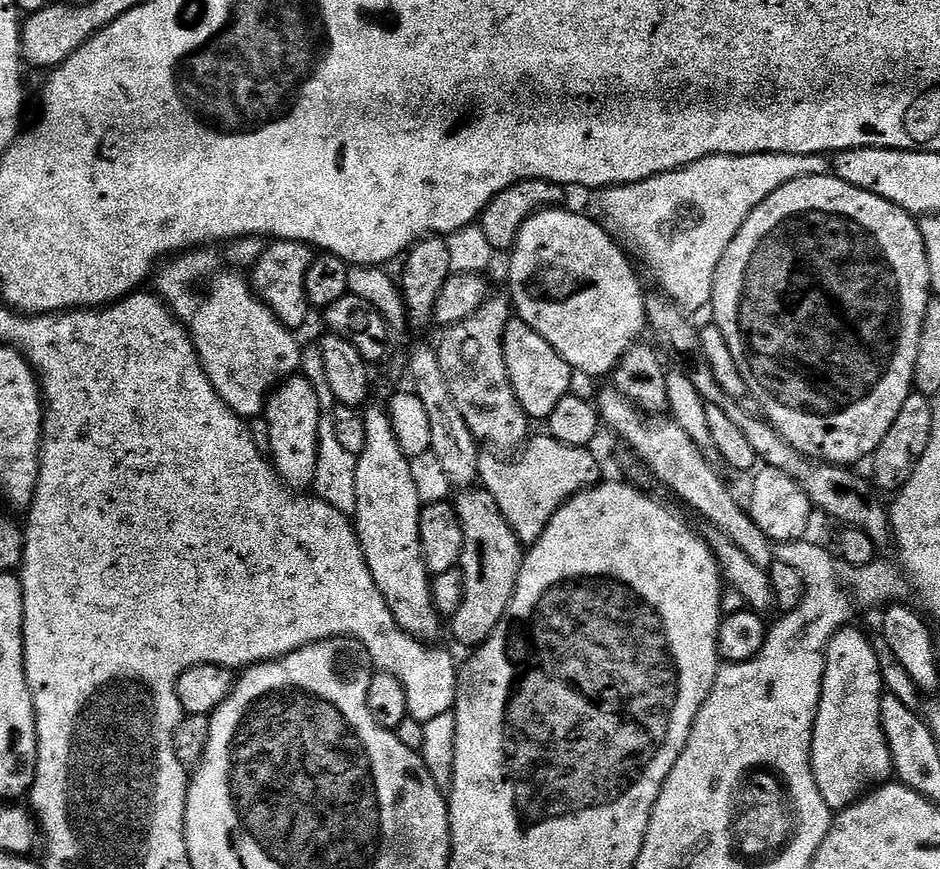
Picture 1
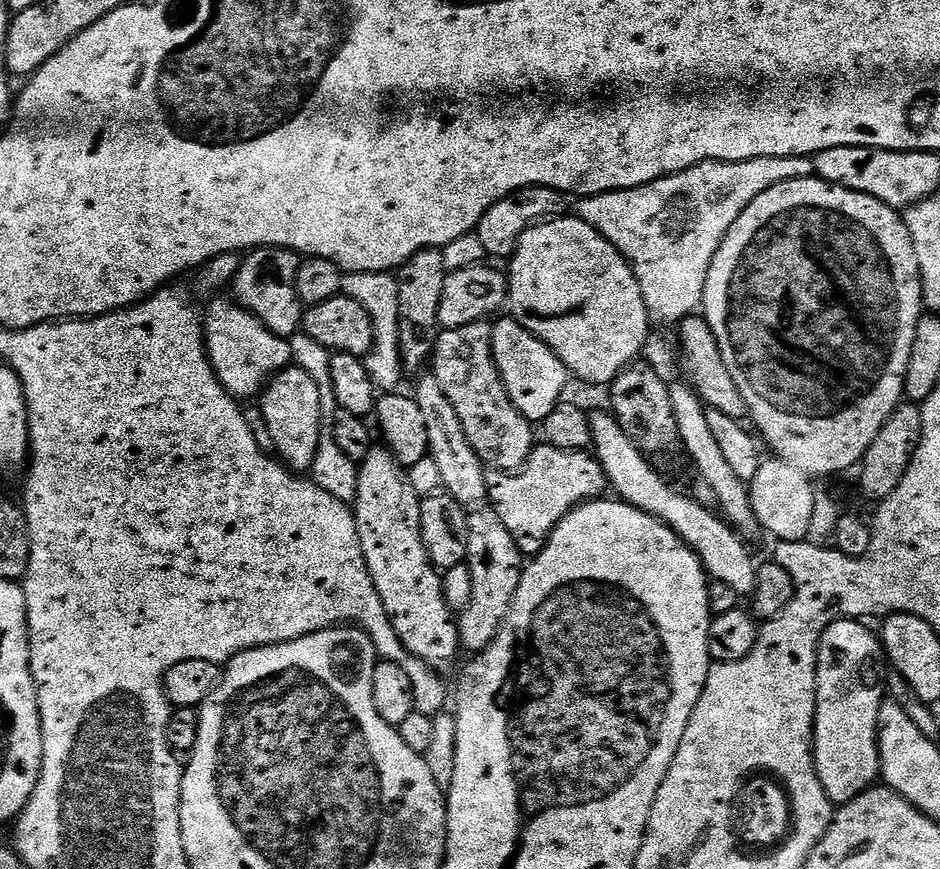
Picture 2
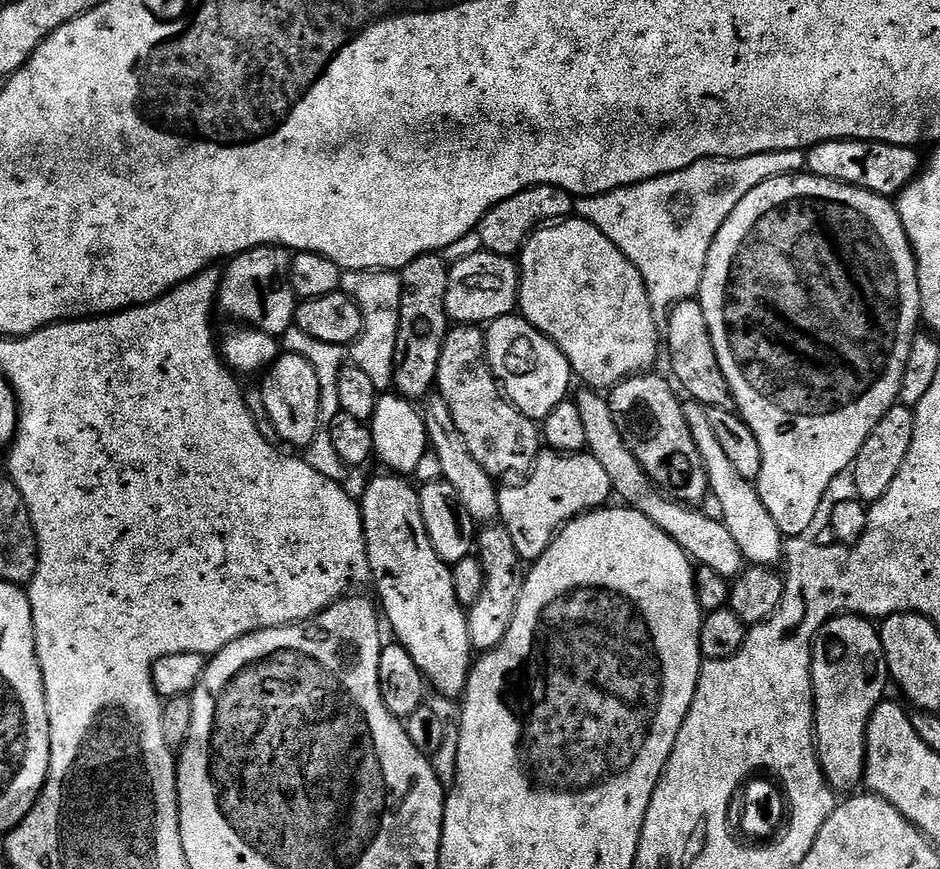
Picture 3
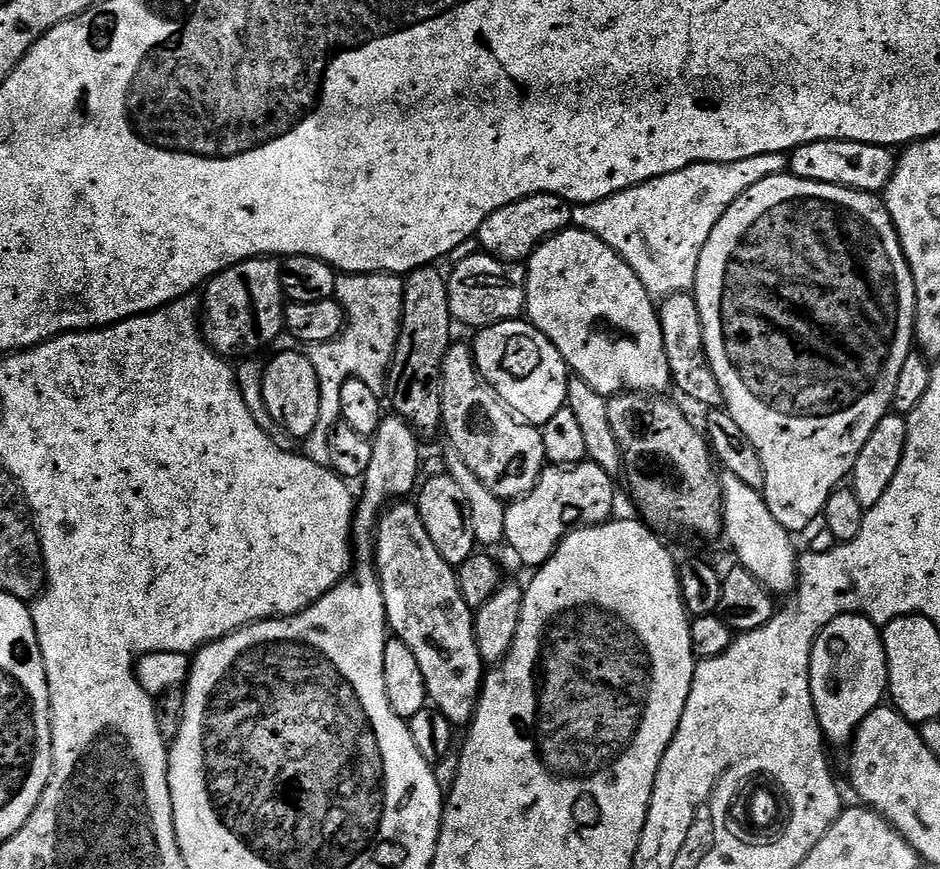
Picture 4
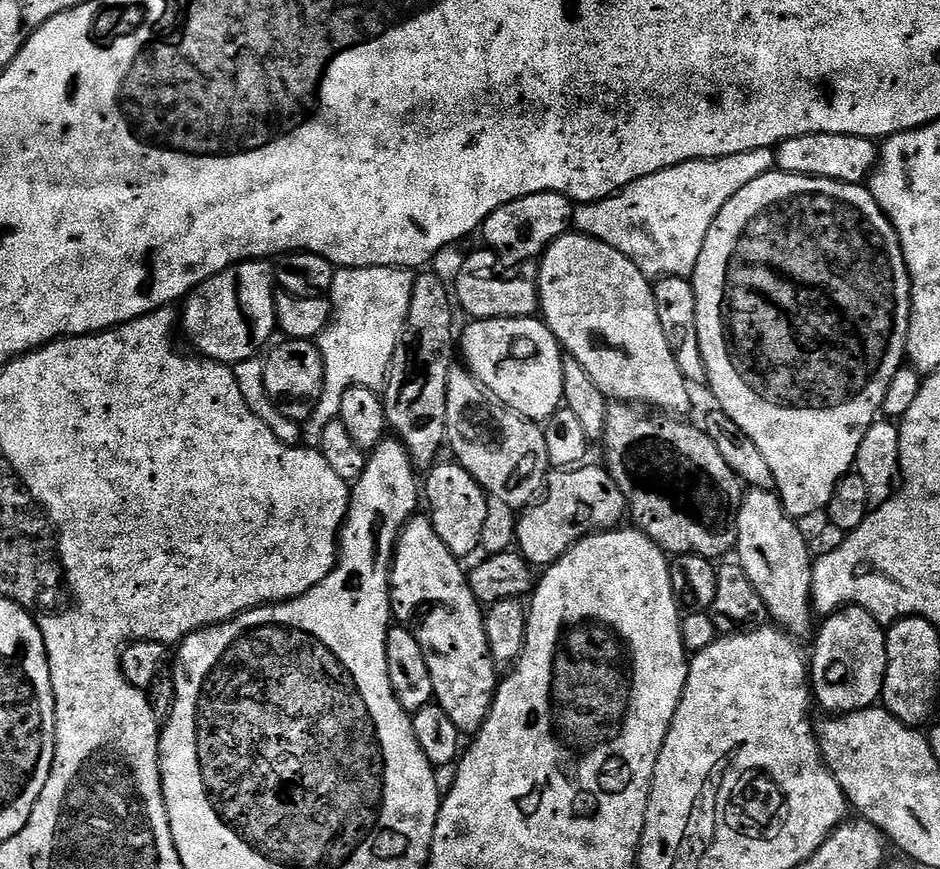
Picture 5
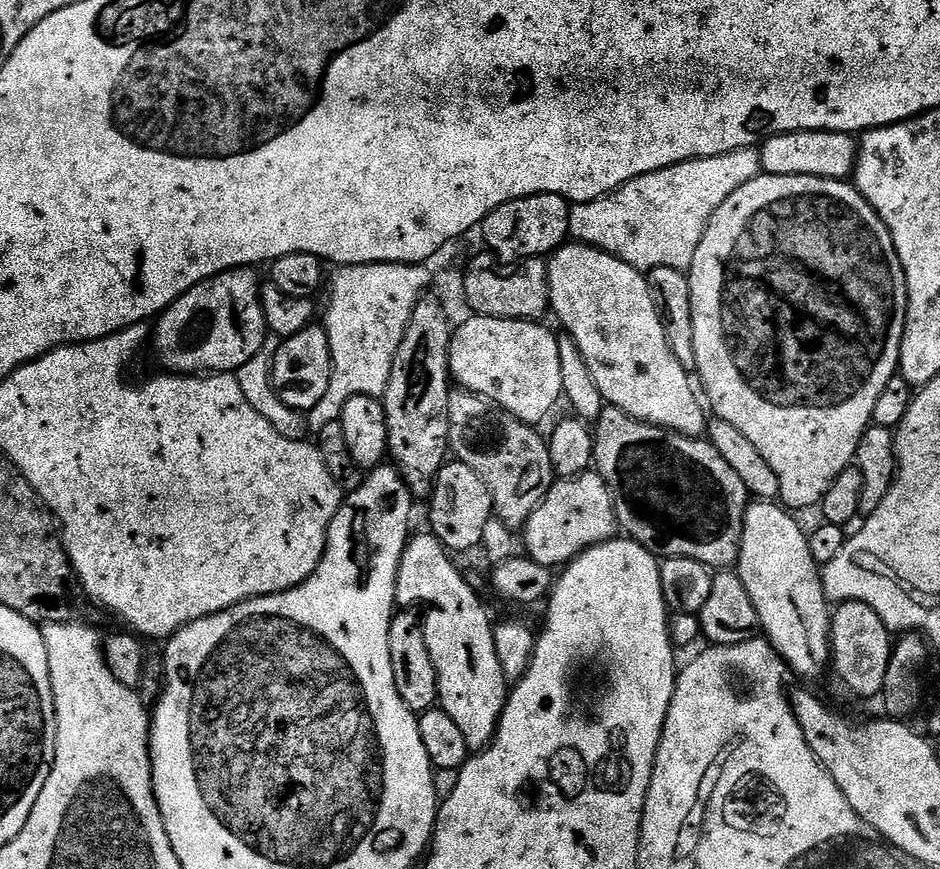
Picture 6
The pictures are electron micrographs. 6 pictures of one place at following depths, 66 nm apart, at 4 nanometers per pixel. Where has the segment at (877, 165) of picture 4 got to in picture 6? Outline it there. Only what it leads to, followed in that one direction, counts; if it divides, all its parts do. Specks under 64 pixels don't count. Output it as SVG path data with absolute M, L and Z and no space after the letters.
M783 132L768 137L758 151L761 169L770 176L823 176L838 180L853 175L858 159L857 141L847 132Z

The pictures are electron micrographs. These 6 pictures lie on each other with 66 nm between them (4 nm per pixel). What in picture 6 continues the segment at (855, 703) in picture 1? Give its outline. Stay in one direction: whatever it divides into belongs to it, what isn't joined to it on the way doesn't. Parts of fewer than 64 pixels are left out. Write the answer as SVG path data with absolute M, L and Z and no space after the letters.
M846 600L835 605L832 612L832 651L830 653L831 671L836 671L840 684L852 696L876 696L884 691L886 670L892 657L893 637L888 637L889 625L882 622L882 618L869 604L860 600Z

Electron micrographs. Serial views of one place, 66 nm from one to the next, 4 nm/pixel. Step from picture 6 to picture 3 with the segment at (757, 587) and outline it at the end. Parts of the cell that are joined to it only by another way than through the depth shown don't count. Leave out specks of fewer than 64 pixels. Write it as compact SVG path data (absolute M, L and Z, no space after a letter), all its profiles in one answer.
M685 403L684 413L686 422L694 434L694 446L698 446L698 454L702 454L711 495L714 500L716 496L716 504L720 507L719 519L723 520L724 525L730 530L730 534L734 534L734 542L738 542L745 561L749 565L779 565L784 555L785 537L781 536L774 518L770 518L770 510L766 510L766 506L762 506L762 498L756 492L755 483L742 478L742 474L738 474L738 470L734 470L734 465L730 463L728 455L723 452L722 445L718 443L714 429L710 426L708 409L703 404Z

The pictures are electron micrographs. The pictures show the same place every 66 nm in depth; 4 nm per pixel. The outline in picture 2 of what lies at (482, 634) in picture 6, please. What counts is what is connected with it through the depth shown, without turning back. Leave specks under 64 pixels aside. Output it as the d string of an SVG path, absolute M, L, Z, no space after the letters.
M373 446L370 454L366 454L366 458L358 467L360 477L354 511L362 542L362 554L370 570L370 578L382 598L382 606L405 650L429 664L431 668L445 670L444 668L450 667L455 662L456 655L461 655L460 626L444 597L441 573L430 562L426 554L426 546L422 542L421 493L416 493L411 478L404 473L407 472L405 465L398 463L396 455L386 446Z

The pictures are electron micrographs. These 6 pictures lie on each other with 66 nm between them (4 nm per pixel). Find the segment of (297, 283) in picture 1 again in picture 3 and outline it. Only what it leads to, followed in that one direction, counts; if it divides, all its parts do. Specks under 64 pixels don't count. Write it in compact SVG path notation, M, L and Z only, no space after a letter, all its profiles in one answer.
M269 246L266 248L252 248L249 252L243 252L240 256L233 256L227 261L220 278L220 295L218 297L219 311L224 311L232 320L237 320L237 325L257 328L268 336L281 338L286 330L295 325L296 306L298 297L290 286L290 266L293 253L287 248Z

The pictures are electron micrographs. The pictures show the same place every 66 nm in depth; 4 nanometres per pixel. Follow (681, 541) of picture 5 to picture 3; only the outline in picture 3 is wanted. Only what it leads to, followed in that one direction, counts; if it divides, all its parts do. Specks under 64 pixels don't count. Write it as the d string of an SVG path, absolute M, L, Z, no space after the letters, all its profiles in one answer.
M652 375L629 376L607 393L614 422L618 430L622 430L622 438L626 446L630 446L634 458L638 458L642 470L646 470L664 495L681 504L703 505L703 500L710 496L708 475L702 454L698 454L698 446L694 446L694 434L686 422L684 404L676 397L677 389L667 379L664 381L662 377Z

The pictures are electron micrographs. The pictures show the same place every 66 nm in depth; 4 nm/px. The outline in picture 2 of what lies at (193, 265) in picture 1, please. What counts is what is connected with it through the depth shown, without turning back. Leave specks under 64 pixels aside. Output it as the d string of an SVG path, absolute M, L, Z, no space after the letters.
M229 300L214 301L208 308L208 316L206 312L203 317L208 360L218 382L229 394L237 398L255 397L273 376L293 363L291 346L285 337L271 332L252 312Z

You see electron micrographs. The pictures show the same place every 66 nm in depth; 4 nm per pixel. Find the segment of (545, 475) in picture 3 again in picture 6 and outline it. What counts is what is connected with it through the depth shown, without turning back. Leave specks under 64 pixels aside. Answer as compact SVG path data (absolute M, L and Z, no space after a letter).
M595 471L582 472L578 476L560 478L553 483L551 490L544 496L544 500L534 510L534 514L522 529L522 544L526 547L527 555L534 562L549 566L567 565L576 559L581 552L594 547L595 544L605 544L607 540L617 535L618 525L616 523L616 505L612 502L612 493L608 491L604 480Z

